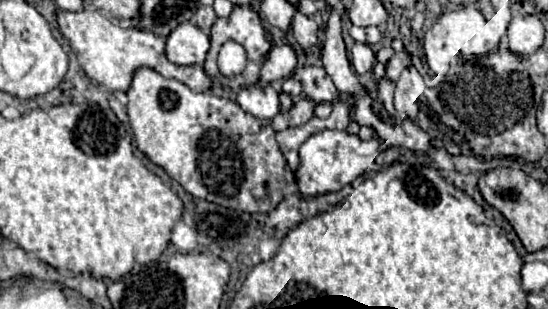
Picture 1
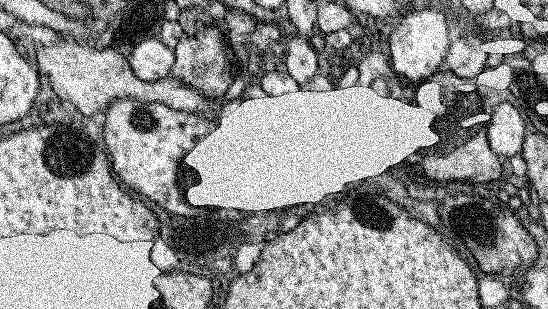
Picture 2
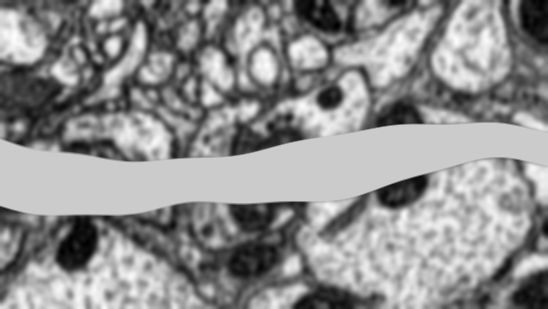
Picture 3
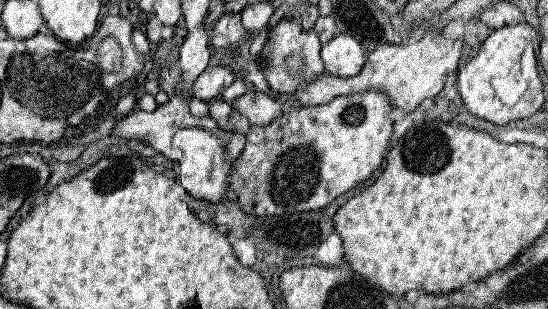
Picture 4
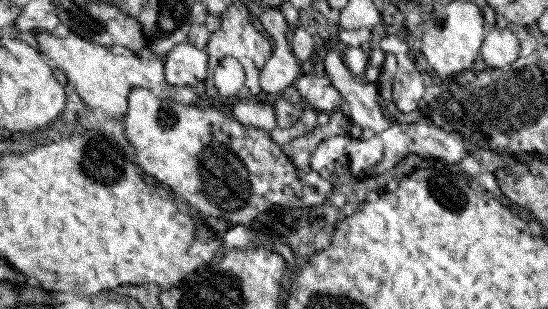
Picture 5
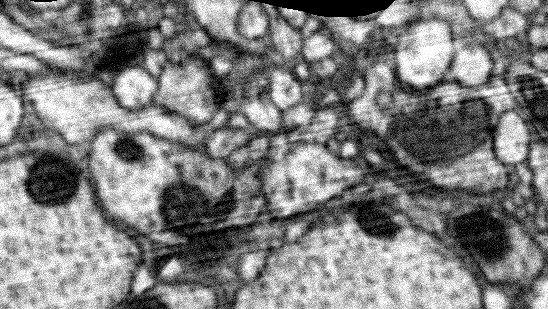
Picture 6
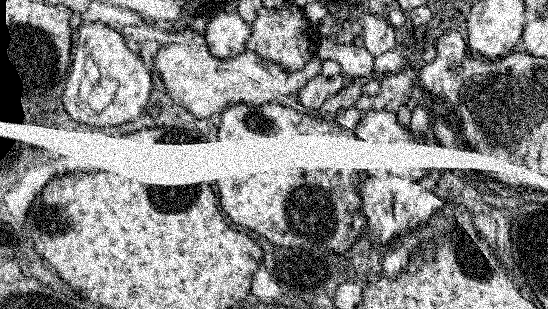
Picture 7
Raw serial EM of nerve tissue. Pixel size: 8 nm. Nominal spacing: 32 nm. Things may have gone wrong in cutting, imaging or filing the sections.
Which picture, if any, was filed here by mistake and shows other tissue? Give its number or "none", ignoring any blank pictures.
none

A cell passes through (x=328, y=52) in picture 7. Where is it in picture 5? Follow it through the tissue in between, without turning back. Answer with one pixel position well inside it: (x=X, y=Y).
(x=319, y=92)

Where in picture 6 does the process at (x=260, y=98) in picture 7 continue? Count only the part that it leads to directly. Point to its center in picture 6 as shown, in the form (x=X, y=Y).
(x=77, y=110)

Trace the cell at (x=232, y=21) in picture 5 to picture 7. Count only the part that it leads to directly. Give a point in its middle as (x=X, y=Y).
(x=284, y=34)

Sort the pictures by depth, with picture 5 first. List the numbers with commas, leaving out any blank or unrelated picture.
5, 3, 1, 4, 2, 6, 7

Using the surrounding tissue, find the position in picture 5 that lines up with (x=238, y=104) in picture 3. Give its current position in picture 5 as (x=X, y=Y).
(x=259, y=105)

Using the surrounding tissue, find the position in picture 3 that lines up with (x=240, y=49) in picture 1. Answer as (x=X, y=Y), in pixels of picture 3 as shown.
(x=255, y=54)

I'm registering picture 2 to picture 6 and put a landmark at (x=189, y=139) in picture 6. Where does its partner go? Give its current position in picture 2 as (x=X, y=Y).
(x=206, y=110)

